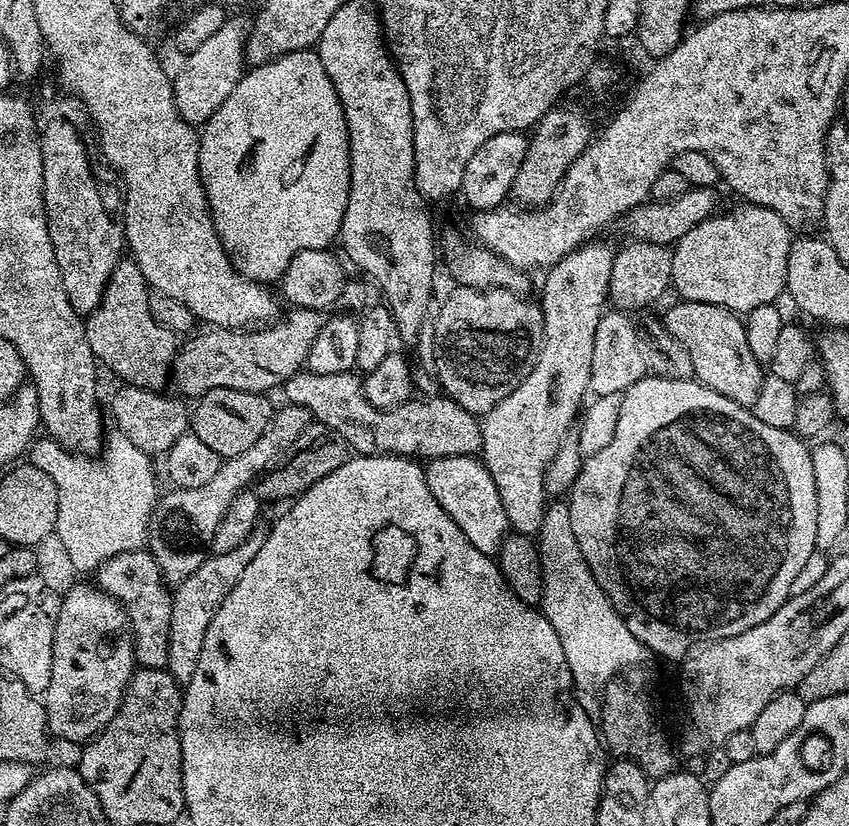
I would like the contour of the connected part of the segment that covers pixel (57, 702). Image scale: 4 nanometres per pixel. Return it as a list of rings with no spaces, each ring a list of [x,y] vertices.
[[[91,583],[88,584],[76,584],[68,593],[66,591],[63,593],[60,601],[58,622],[54,626],[54,658],[52,659],[52,669],[50,670],[50,686],[42,693],[42,703],[44,713],[48,719],[49,733],[51,733],[53,737],[61,736],[64,740],[80,740],[79,742],[91,740],[92,737],[99,734],[114,718],[114,714],[118,710],[118,706],[124,697],[124,692],[128,688],[132,673],[137,667],[136,648],[132,644],[132,627],[128,625],[128,615],[124,612],[124,608],[110,594],[101,592],[99,588],[93,586]]]

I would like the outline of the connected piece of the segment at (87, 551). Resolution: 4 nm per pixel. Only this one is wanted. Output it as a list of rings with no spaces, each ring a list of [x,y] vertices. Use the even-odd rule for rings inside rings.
[[[119,434],[109,435],[99,457],[100,464],[88,454],[68,452],[51,438],[33,439],[27,453],[27,459],[38,470],[46,470],[54,486],[58,486],[58,518],[56,519],[55,539],[60,539],[68,560],[80,572],[95,573],[102,562],[114,558],[114,554],[138,552],[145,547],[148,539],[150,516],[158,499],[156,492],[156,472],[152,469],[153,457],[147,452],[138,450],[130,438]]]

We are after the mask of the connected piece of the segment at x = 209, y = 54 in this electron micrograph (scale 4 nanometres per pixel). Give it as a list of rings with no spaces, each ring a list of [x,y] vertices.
[[[229,15],[222,27],[205,44],[198,46],[198,50],[187,53],[183,57],[184,65],[172,76],[174,106],[178,106],[178,114],[182,114],[187,124],[203,126],[214,110],[230,98],[234,86],[238,86],[245,74],[244,43],[248,41],[250,20],[249,17],[235,15]]]

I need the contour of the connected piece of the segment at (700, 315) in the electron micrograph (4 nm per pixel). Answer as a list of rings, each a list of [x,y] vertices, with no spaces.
[[[677,299],[675,303],[662,312],[664,328],[670,330],[670,334],[674,334],[674,338],[678,338],[678,342],[682,342],[686,354],[690,354],[695,379],[699,383],[705,384],[710,390],[722,394],[722,398],[730,398],[730,402],[738,402],[742,407],[751,409],[754,398],[758,398],[758,390],[762,390],[762,382],[766,372],[758,362],[758,358],[754,358],[754,353],[746,343],[743,319],[729,308],[714,306],[706,302]]]

